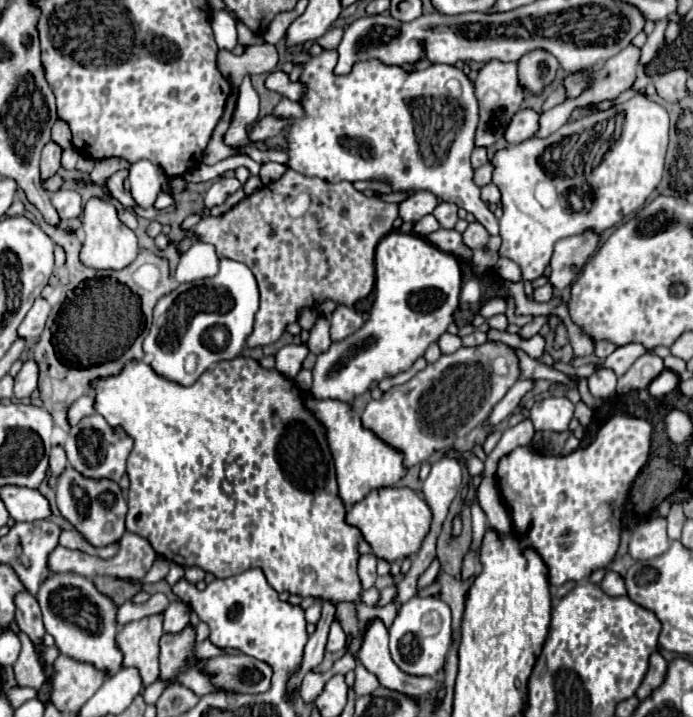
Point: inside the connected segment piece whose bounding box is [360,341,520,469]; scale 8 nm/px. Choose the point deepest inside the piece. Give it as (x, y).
(442, 404)

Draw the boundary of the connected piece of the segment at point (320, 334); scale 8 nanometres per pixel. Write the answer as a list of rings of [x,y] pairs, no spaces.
[[[320,317],[316,321],[316,325],[310,331],[310,339],[308,339],[308,349],[314,355],[320,355],[322,351],[326,351],[330,347],[330,323],[326,317]]]

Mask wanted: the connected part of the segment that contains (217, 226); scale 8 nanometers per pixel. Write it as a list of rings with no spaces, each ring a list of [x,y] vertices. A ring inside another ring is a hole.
[[[288,169],[278,181],[264,185],[260,191],[244,197],[236,207],[220,217],[206,215],[198,225],[186,231],[176,251],[182,255],[194,243],[210,243],[218,257],[234,259],[250,267],[260,289],[260,311],[256,313],[254,333],[248,337],[248,347],[262,347],[282,337],[286,327],[298,319],[300,309],[312,309],[324,301],[352,307],[358,299],[364,299],[374,289],[374,251],[378,241],[392,231],[398,219],[398,205],[386,203],[376,197],[366,197],[356,191],[352,183],[326,183],[298,175]]]

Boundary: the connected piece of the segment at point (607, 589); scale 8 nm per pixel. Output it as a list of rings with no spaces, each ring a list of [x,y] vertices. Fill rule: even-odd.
[[[606,571],[604,579],[600,581],[600,589],[602,589],[606,595],[610,595],[610,597],[626,595],[624,581],[622,581],[622,577],[620,577],[616,571]]]

